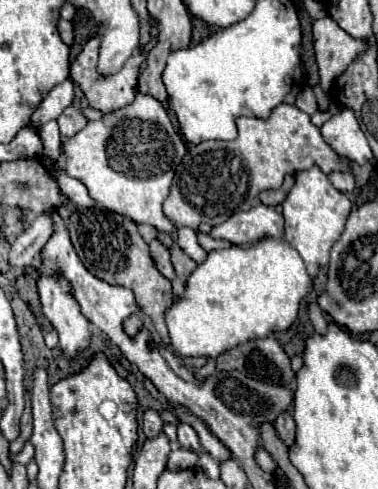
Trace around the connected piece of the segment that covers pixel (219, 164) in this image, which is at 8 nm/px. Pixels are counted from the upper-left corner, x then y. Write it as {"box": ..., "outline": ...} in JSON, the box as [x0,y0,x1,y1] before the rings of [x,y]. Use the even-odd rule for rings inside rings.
{"box":[164,105,352,229],"outline":[[[278,105],[268,119],[240,117],[238,137],[234,141],[204,141],[188,149],[186,157],[176,167],[170,195],[164,201],[164,213],[176,225],[188,225],[192,229],[198,229],[200,223],[218,225],[238,209],[250,209],[260,191],[278,189],[284,175],[310,169],[312,161],[326,175],[334,171],[352,173],[352,163],[342,159],[322,139],[320,129],[312,125],[310,115],[296,105]],[[240,157],[248,169],[240,169]]]}

